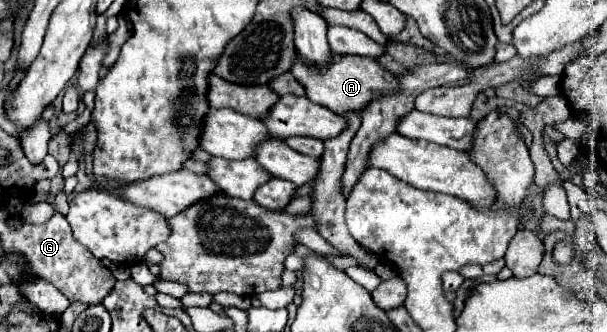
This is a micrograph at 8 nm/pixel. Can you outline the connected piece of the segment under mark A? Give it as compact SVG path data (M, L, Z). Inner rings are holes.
M331 52L325 64L313 66L307 60L303 60L299 54L291 66L291 74L297 76L299 84L305 86L307 98L313 100L315 104L321 104L337 114L349 112L349 110L361 110L377 92L389 92L397 88L397 82L391 72L383 70L373 58L365 56L339 56Z

